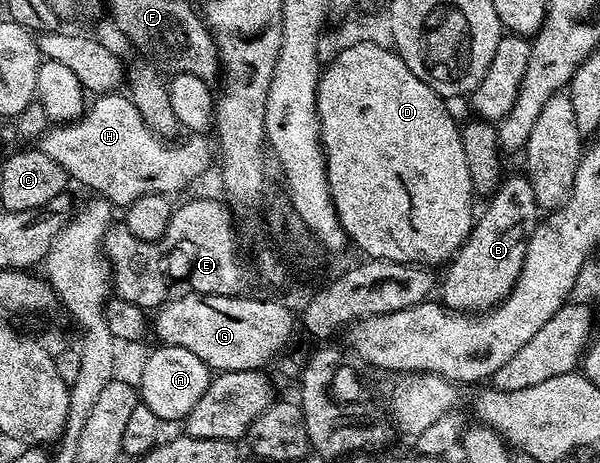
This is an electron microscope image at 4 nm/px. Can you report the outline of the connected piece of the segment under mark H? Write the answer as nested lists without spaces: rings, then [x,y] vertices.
[[[123,92],[101,94],[94,101],[75,121],[52,125],[37,142],[38,150],[45,152],[49,160],[57,160],[64,172],[74,181],[76,178],[81,185],[88,186],[92,195],[106,198],[116,207],[126,208],[146,194],[176,196],[175,194],[181,193],[190,182],[197,181],[210,168],[213,142],[207,136],[191,136],[188,137],[191,138],[188,142],[175,142],[179,140],[168,140],[155,134],[149,124],[145,124],[141,112],[130,97]]]

